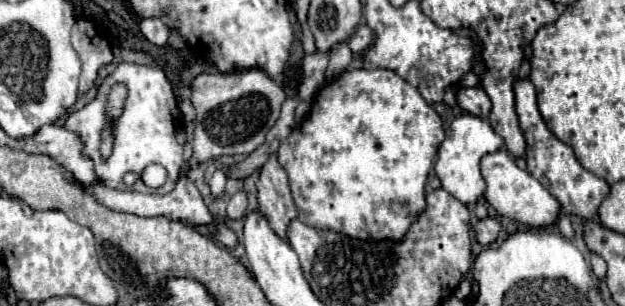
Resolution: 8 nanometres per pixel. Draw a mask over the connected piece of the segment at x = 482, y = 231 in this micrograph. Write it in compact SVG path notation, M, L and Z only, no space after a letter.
M487 217L487 219L477 221L477 225L475 225L473 229L475 229L475 239L477 239L481 245L491 245L491 243L497 239L499 231L501 231L501 223L499 223L497 219Z

